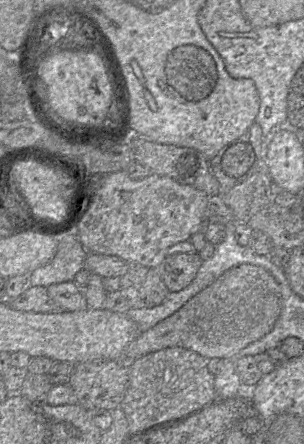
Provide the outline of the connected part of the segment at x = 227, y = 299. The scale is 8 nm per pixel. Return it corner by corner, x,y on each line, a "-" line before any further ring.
243,263
221,274
178,311
132,341
117,360
130,367
137,359
165,348
182,347
212,359
234,359
240,350
268,334
283,307
275,277
259,265

